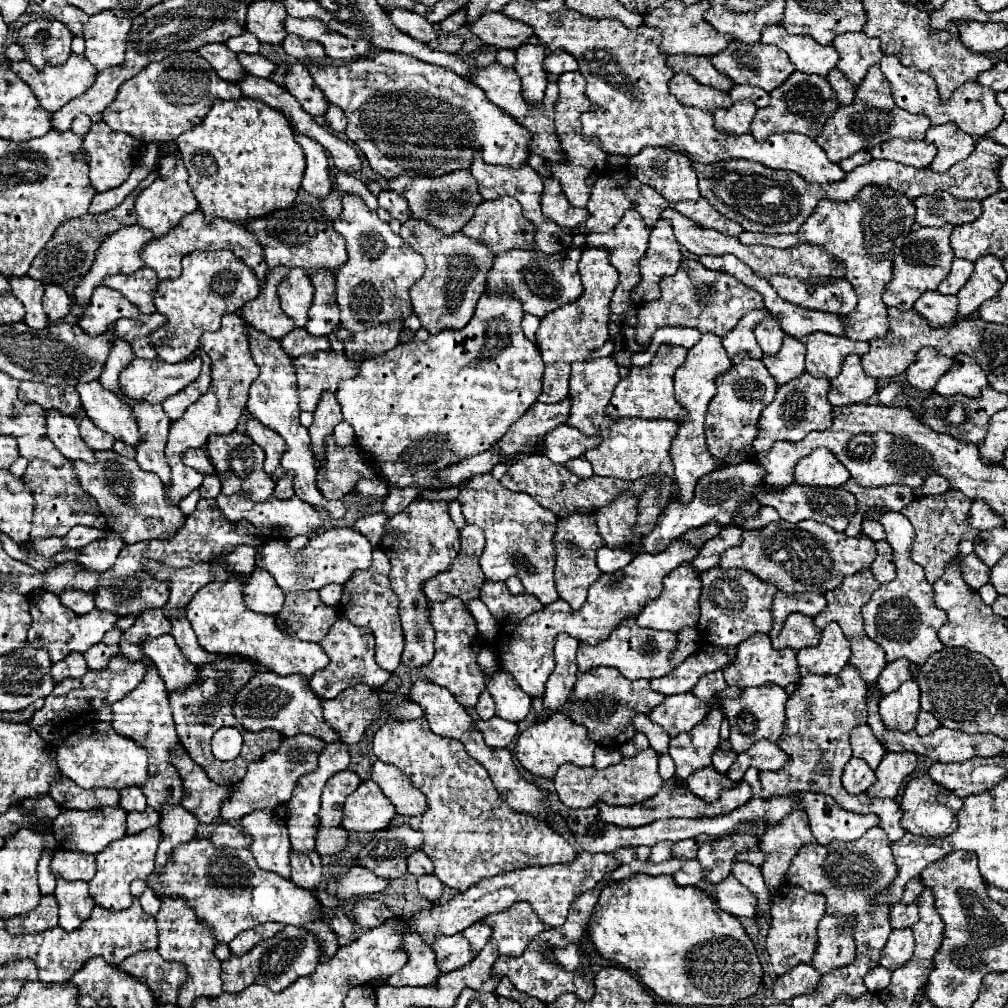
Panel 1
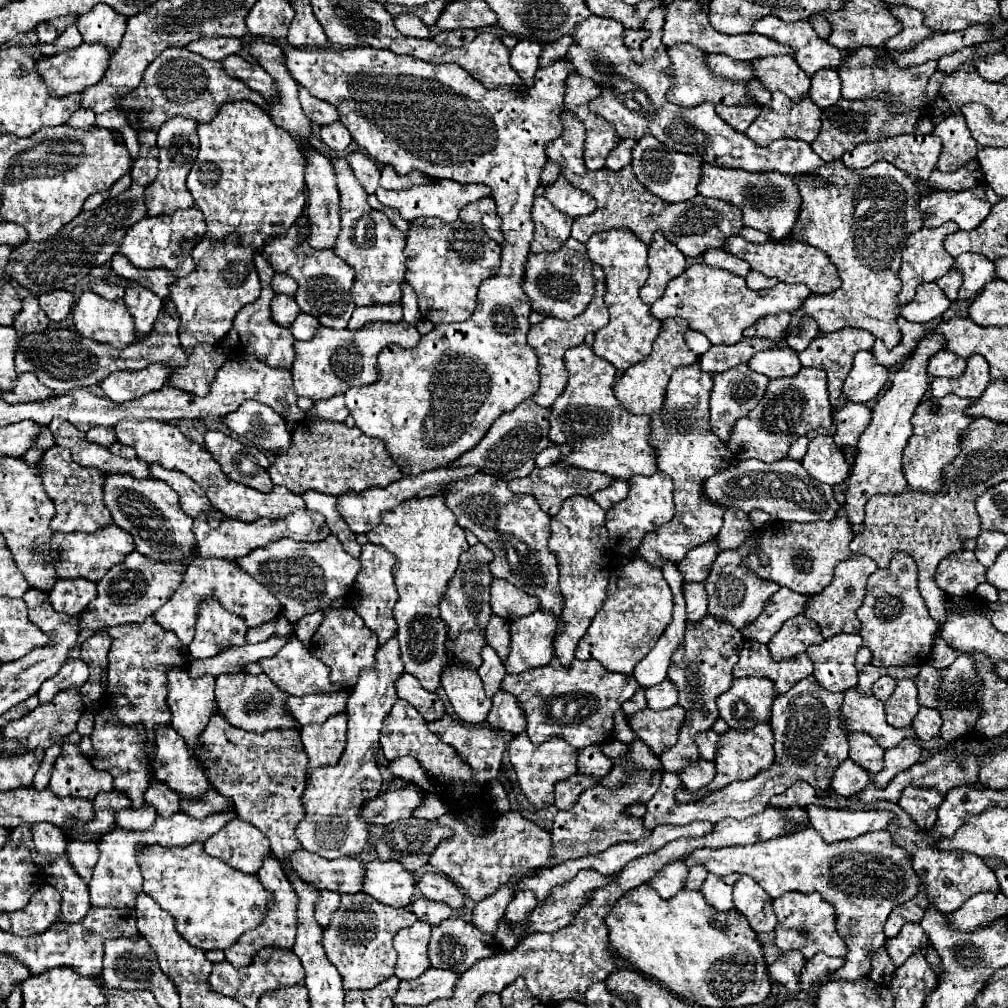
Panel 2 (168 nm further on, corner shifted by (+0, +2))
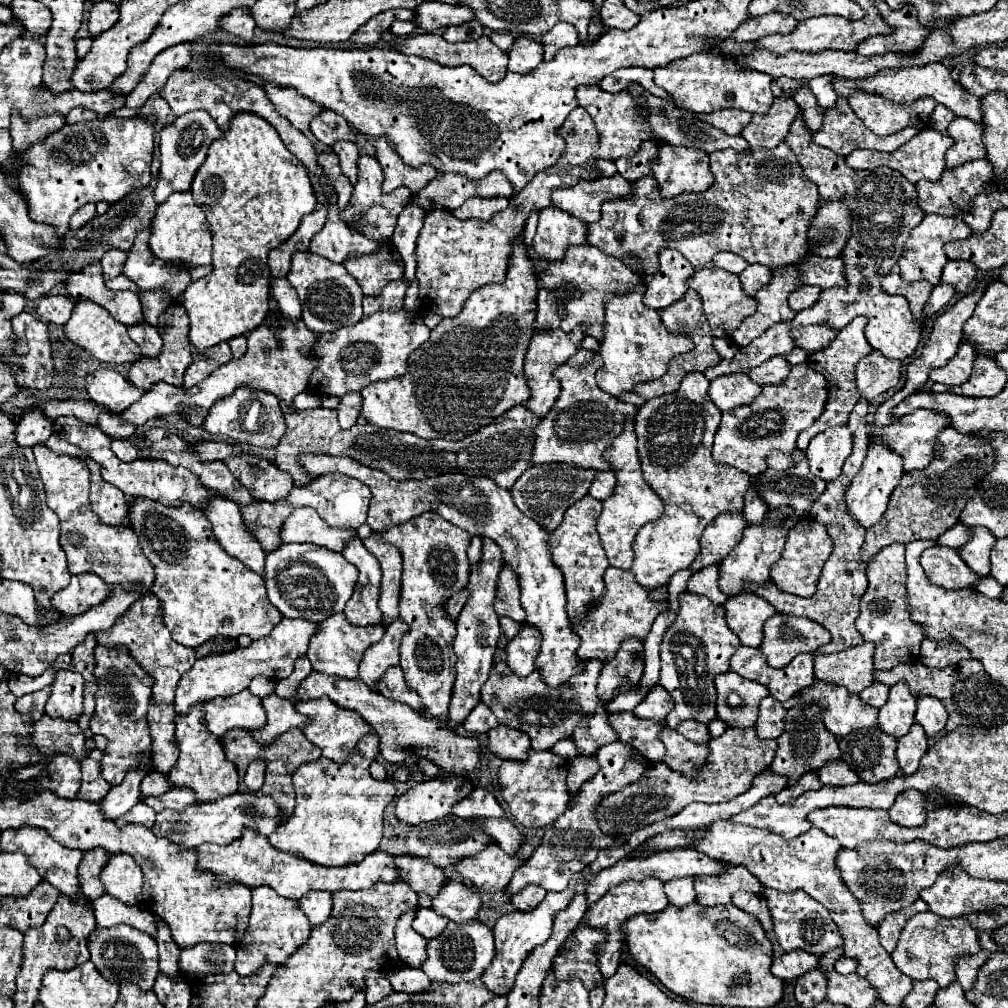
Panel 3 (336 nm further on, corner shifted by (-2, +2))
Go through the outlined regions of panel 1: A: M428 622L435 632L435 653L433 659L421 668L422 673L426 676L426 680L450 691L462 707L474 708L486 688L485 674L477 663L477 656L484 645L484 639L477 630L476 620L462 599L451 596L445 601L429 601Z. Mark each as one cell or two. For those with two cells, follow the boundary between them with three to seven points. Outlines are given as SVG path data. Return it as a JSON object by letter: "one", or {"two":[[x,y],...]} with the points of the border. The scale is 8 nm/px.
{"A":"one"}

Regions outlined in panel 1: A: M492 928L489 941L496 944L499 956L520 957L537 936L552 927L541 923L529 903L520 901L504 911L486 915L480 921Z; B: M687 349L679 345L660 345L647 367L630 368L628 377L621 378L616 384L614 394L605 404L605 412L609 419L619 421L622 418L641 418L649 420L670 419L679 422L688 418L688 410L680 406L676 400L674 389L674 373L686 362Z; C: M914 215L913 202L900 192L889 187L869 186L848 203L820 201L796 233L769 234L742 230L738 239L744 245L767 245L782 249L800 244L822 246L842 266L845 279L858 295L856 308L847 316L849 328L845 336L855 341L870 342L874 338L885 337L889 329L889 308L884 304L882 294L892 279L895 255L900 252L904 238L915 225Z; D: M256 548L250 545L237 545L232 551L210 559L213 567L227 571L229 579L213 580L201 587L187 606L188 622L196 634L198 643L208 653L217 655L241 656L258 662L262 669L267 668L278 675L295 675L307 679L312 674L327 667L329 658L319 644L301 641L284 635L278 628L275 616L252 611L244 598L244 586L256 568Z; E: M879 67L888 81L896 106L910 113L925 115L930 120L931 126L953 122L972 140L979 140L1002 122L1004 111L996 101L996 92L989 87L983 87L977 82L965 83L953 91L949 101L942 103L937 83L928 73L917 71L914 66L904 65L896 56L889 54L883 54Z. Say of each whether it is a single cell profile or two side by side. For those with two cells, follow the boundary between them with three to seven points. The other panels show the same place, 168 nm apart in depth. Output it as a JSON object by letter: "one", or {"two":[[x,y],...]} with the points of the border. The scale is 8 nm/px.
{"A":"one","B":"one","C":"one","D":"one","E":"one"}

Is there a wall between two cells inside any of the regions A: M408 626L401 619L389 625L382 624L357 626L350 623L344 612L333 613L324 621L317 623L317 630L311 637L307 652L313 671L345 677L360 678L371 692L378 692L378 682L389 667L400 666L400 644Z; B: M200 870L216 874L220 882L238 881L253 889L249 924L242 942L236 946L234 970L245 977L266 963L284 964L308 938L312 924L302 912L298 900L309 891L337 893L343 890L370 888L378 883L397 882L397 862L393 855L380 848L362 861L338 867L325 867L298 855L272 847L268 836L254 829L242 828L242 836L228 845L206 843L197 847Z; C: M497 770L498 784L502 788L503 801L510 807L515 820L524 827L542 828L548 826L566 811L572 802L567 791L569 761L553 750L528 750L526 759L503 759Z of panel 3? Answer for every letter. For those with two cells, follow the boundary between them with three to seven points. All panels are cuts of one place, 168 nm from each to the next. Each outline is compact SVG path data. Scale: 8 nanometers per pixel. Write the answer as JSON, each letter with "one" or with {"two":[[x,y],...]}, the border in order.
{"A":{"two":[[385,626],[381,638],[372,644],[361,656],[358,665],[359,677]]},"B":{"two":[[253,889],[256,886],[265,884],[273,888],[281,896],[297,900]]},"C":"one"}

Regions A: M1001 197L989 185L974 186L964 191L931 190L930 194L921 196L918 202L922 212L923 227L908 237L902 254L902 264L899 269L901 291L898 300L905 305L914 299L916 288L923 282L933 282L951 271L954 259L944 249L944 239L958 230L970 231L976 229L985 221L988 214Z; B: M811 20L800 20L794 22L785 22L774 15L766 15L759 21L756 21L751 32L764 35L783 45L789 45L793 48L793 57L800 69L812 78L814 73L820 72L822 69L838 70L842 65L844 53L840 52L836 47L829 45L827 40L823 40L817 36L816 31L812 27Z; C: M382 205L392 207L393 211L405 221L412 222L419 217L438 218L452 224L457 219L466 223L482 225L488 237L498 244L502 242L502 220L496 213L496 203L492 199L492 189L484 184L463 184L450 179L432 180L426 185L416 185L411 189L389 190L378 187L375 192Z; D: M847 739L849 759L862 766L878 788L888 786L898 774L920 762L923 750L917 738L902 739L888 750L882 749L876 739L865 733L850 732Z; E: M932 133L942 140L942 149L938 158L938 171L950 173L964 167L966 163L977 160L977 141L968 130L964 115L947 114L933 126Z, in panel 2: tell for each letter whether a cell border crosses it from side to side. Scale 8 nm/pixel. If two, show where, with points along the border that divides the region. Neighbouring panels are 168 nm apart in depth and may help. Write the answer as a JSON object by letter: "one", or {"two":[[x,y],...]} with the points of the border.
{"A":{"two":[[923,226],[934,227],[944,222],[952,221],[959,229]]},"B":"one","C":{"two":[[490,196],[484,196],[466,204],[458,212],[459,218]]},"D":{"two":[[885,750],[883,766],[872,777]]},"E":"one"}

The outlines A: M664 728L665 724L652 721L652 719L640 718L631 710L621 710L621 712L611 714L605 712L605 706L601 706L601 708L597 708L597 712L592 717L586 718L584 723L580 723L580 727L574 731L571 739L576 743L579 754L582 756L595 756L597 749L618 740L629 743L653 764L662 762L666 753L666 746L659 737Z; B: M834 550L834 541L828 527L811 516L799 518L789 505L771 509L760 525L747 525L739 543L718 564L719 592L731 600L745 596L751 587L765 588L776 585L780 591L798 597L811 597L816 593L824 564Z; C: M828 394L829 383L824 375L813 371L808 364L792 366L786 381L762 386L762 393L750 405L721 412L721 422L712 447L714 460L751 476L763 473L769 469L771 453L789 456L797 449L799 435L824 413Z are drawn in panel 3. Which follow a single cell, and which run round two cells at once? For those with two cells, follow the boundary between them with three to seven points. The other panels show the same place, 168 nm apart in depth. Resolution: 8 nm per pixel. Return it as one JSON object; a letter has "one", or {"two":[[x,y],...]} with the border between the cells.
{"A":{"two":[[607,712],[609,722],[619,739]]},"B":{"two":[[799,518],[787,531],[780,556],[769,570],[772,583]]},"C":"one"}

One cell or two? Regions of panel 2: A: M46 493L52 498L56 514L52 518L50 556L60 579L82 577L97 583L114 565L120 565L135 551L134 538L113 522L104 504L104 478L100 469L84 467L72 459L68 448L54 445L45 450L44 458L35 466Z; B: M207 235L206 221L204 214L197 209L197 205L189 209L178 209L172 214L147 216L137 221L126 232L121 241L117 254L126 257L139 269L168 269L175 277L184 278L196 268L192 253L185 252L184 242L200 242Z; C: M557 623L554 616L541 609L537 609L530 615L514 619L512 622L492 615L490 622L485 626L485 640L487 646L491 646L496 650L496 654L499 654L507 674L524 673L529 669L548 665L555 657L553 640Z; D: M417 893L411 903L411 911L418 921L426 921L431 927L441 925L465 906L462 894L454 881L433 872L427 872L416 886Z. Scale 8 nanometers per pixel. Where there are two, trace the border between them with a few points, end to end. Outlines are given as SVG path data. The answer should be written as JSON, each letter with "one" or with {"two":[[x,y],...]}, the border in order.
{"A":{"two":[[112,521],[110,524],[93,532],[53,532]]},"B":"one","C":{"two":[[509,622],[510,648],[505,662]]},"D":{"two":[[418,895],[423,895],[429,900],[444,902],[454,913]]}}

